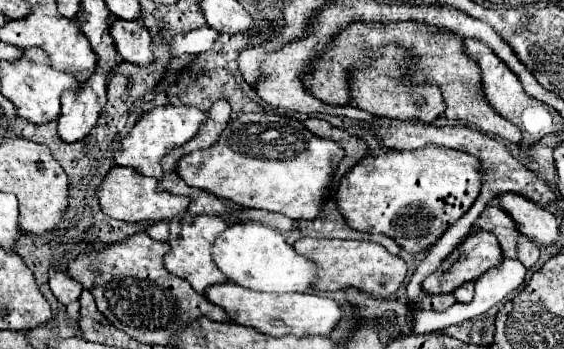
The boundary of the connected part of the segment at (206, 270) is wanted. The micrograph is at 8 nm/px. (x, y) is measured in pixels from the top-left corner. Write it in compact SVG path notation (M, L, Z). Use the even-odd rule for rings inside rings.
M185 213L181 219L175 219L169 223L171 235L169 235L169 245L171 251L165 255L165 269L185 281L191 283L191 287L197 293L205 293L207 287L215 285L215 283L225 283L229 281L221 269L217 269L211 249L213 249L213 241L219 237L219 233L223 233L227 227L227 221L223 217L215 217L215 215L193 215L193 213Z

